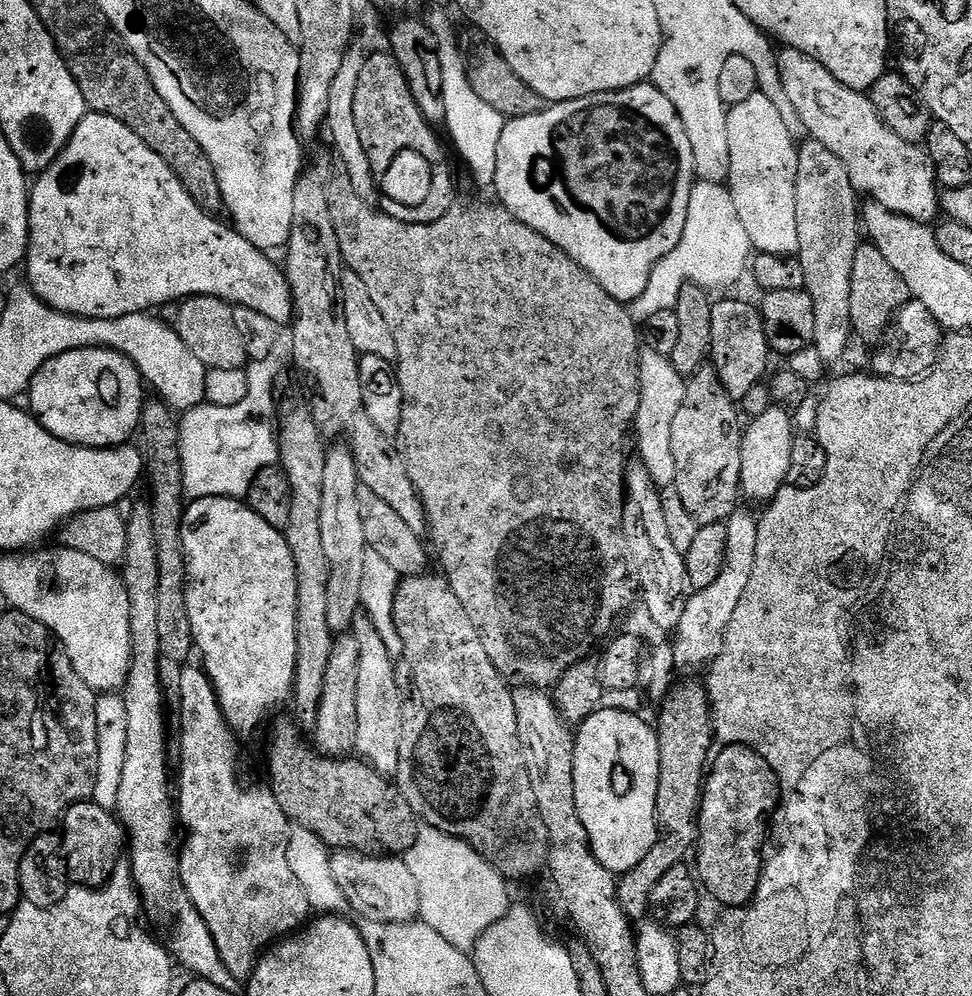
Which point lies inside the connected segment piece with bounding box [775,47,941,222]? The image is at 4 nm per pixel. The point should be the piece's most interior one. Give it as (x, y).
(899, 175)

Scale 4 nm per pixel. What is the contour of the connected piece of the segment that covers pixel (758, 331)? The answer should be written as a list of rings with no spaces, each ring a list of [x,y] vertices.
[[[719,300],[712,306],[712,350],[711,367],[715,368],[726,394],[737,402],[746,398],[747,392],[765,379],[764,371],[768,368],[770,349],[760,309],[755,303],[747,304],[744,300]]]

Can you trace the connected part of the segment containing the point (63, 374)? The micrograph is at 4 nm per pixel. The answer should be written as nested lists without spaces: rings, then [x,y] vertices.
[[[79,348],[66,354],[58,354],[38,370],[28,394],[33,403],[31,415],[36,417],[47,432],[69,444],[79,444],[82,448],[119,448],[127,445],[128,440],[137,435],[140,427],[140,411],[146,399],[145,381],[140,369],[128,356],[115,352],[112,348]]]

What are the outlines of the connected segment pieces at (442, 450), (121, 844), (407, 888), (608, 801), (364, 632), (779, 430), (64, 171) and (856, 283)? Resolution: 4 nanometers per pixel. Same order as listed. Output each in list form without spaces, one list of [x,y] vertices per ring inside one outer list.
[[[342,170],[333,175],[328,197],[334,234],[338,234],[338,246],[347,271],[362,278],[366,294],[370,294],[386,326],[390,326],[390,334],[394,334],[394,367],[404,395],[402,422],[394,443],[404,459],[410,482],[414,482],[420,495],[426,528],[430,536],[432,532],[431,547],[434,552],[436,547],[440,555],[443,575],[466,614],[470,614],[470,622],[478,630],[482,646],[486,646],[486,654],[490,654],[498,671],[505,678],[521,680],[521,685],[537,690],[551,689],[570,666],[585,659],[591,653],[588,651],[613,631],[612,623],[632,604],[634,573],[623,536],[624,443],[627,440],[629,443],[640,405],[642,341],[637,321],[632,319],[631,311],[619,300],[610,298],[574,258],[554,246],[550,238],[538,234],[538,230],[530,230],[526,222],[518,222],[518,218],[499,202],[464,205],[456,202],[445,216],[434,222],[406,224],[390,216],[388,220],[386,213],[372,208],[376,206],[354,191],[350,178]]]
[[[80,800],[71,804],[62,817],[62,847],[64,865],[69,881],[82,888],[103,888],[122,862],[126,852],[126,833],[123,824],[109,809],[98,806],[92,800]]]
[[[353,848],[333,851],[331,857],[334,882],[338,882],[342,894],[348,899],[348,908],[358,912],[364,920],[374,920],[377,924],[404,924],[419,917],[418,882],[414,882],[414,874],[410,874],[407,859],[355,852]]]
[[[601,707],[579,725],[574,739],[574,798],[598,862],[623,874],[634,870],[656,844],[660,747],[653,725],[639,715]]]
[[[367,614],[352,619],[350,635],[358,642],[358,734],[355,751],[359,759],[383,776],[395,777],[398,770],[398,746],[402,726],[402,698],[396,681],[394,653],[382,642],[374,622]]]
[[[773,406],[766,414],[753,416],[747,421],[740,437],[742,446],[742,474],[740,475],[740,490],[743,499],[773,500],[780,488],[785,487],[790,470],[790,446],[794,435],[794,420],[789,409],[783,406]]]
[[[92,112],[85,115],[82,123],[74,130],[70,142],[60,151],[55,162],[47,170],[39,173],[31,185],[28,198],[26,265],[28,264],[29,281],[27,280],[27,283],[42,302],[71,316],[118,318],[119,316],[129,316],[135,312],[147,313],[149,310],[158,310],[163,304],[176,304],[189,297],[213,296],[230,305],[249,307],[250,310],[257,311],[258,314],[264,314],[277,326],[287,325],[294,315],[294,309],[292,291],[288,285],[285,269],[281,265],[279,268],[268,257],[271,255],[265,249],[255,248],[250,241],[242,238],[242,234],[236,231],[235,227],[229,226],[227,223],[224,225],[222,221],[216,219],[220,218],[213,213],[205,212],[198,206],[198,202],[194,202],[194,198],[190,198],[190,194],[184,189],[182,182],[174,174],[174,170],[170,170],[170,166],[166,166],[166,162],[162,162],[162,158],[158,158],[158,154],[154,154],[154,150],[150,150],[150,146],[146,146],[146,142],[142,142],[142,138],[138,138],[138,134],[134,134],[134,130],[130,130],[125,124],[114,118]]]
[[[871,242],[861,243],[854,254],[854,270],[850,278],[850,322],[853,333],[864,340],[879,341],[887,333],[896,313],[913,299],[898,271],[886,262],[885,255]]]

